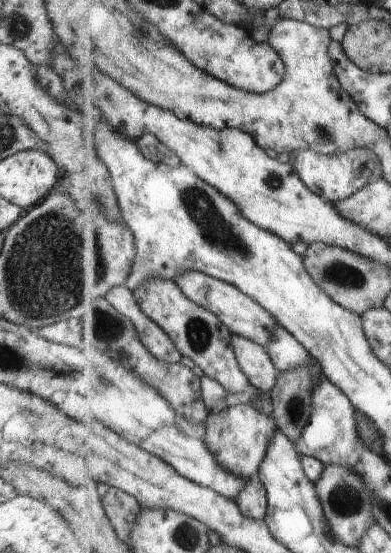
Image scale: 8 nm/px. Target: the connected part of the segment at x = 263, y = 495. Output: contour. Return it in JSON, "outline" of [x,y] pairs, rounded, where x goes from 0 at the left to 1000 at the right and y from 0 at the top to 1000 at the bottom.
{"outline":[[[665,863],[647,864],[609,895],[616,920],[639,937],[680,940],[691,919],[691,888]]]}

